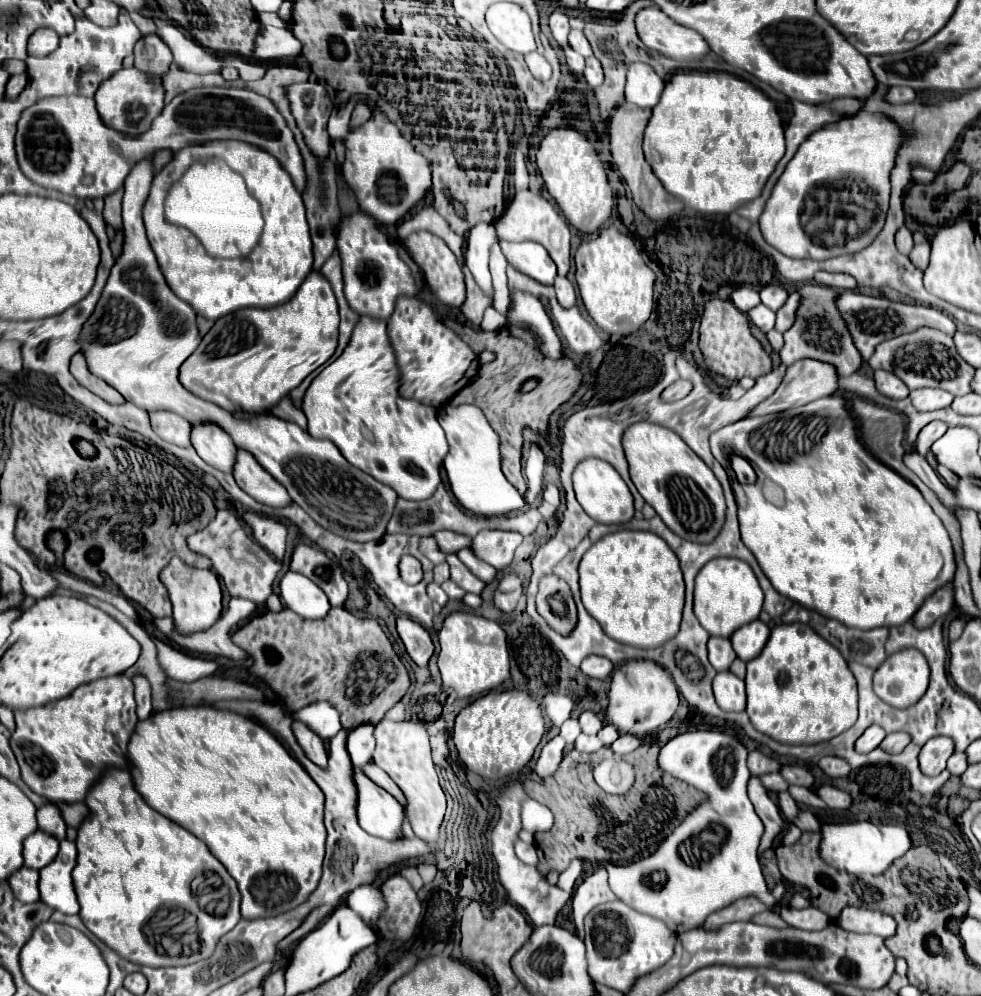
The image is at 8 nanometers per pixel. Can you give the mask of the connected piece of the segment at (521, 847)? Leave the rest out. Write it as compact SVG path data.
M518 840L518 842L516 842L516 856L518 856L524 864L530 864L530 866L536 866L536 864L538 864L536 848L534 848L534 846L524 844L522 840Z

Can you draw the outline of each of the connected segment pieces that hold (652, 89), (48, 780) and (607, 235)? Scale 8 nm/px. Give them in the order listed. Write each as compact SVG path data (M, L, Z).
M634 62L628 68L626 100L640 108L654 108L664 92L664 80L644 62Z
M124 674L88 682L68 698L16 710L14 716L16 730L10 738L10 748L20 764L22 780L32 792L50 802L82 802L104 766L128 768L126 752L138 718L134 682Z
M614 226L600 230L600 234L592 240L586 240L580 244L574 256L576 262L576 282L580 288L580 296L584 300L584 306L590 314L590 318L598 324L600 330L608 334L620 334L628 336L636 332L652 314L654 310L654 272L646 266L634 238L630 234L622 234Z

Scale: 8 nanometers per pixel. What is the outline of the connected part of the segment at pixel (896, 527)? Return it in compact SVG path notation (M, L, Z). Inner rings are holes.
M826 396L820 400L814 400L806 406L802 406L802 412L798 410L786 410L786 412L778 412L778 414L768 414L768 416L760 416L760 418L744 418L738 420L734 424L728 424L720 430L716 430L710 436L710 446L712 446L712 454L714 458L726 468L726 472L730 474L730 458L732 454L740 454L744 456L754 472L758 474L758 480L754 484L738 484L734 482L734 494L736 494L736 502L738 502L738 520L740 520L740 532L742 532L742 542L748 546L748 550L756 556L760 568L764 568L764 574L768 576L768 580L772 582L772 586L786 598L820 612L822 616L834 618L846 626L852 628L890 628L890 626L900 626L904 622L908 622L912 618L912 614L922 606L922 602L932 596L936 590L944 588L946 584L950 584L954 580L956 574L956 560L954 560L954 548L952 548L952 540L948 530L944 528L942 520L934 514L934 510L926 504L924 496L904 478L900 478L900 474L888 470L888 466L884 466L882 462L878 462L872 454L866 452L866 448L858 442L856 438L856 430L854 430L854 420L846 410L846 400L842 396ZM766 480L774 480L774 484L782 486L784 490L784 506L774 506L770 504L764 494L764 482Z

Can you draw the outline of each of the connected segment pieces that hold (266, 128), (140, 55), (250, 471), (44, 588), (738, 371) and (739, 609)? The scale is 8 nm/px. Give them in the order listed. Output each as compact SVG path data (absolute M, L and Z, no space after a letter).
M196 88L178 94L154 120L152 128L138 138L124 136L104 126L96 112L94 98L44 98L22 112L16 132L16 152L20 170L28 180L62 194L94 200L106 198L122 188L132 166L148 154L152 156L154 150L180 150L210 140L242 140L260 146L292 176L298 192L306 190L308 178L304 172L304 158L286 120L268 98L240 88Z
M158 34L142 36L134 46L134 66L150 78L162 80L162 76L168 74L172 62L172 50L162 42Z
M238 450L236 466L234 466L234 478L238 486L248 492L254 500L266 506L290 506L292 498L280 482L276 482L248 452Z
M26 552L26 568L14 568L22 576L22 588L32 598L42 598L52 594L58 588L58 582L46 574L46 570L34 566L32 556Z
M714 298L714 300L706 302L704 314L702 314L702 324L700 324L700 342L698 342L698 346L704 354L706 366L712 372L722 374L722 376L726 376L734 382L738 382L744 376L750 376L750 378L756 380L756 378L760 378L760 376L764 376L772 370L770 356L764 352L760 342L750 334L746 314L736 310L736 306L732 306L730 300Z
M714 558L696 576L694 614L710 636L730 638L740 626L756 620L764 604L764 592L752 568L738 558Z

